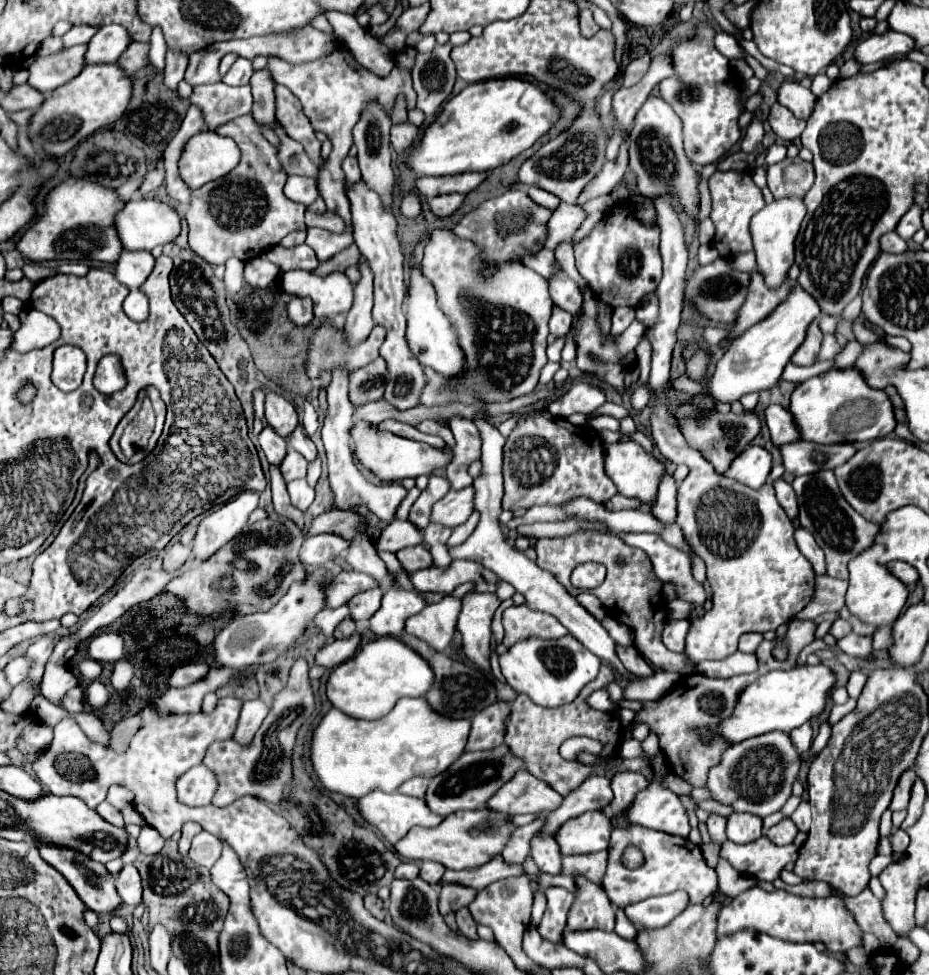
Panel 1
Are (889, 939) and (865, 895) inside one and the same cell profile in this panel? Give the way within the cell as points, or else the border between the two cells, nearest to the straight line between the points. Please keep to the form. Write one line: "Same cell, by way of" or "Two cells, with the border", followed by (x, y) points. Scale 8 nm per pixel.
Same cell, by way of (879, 916)

